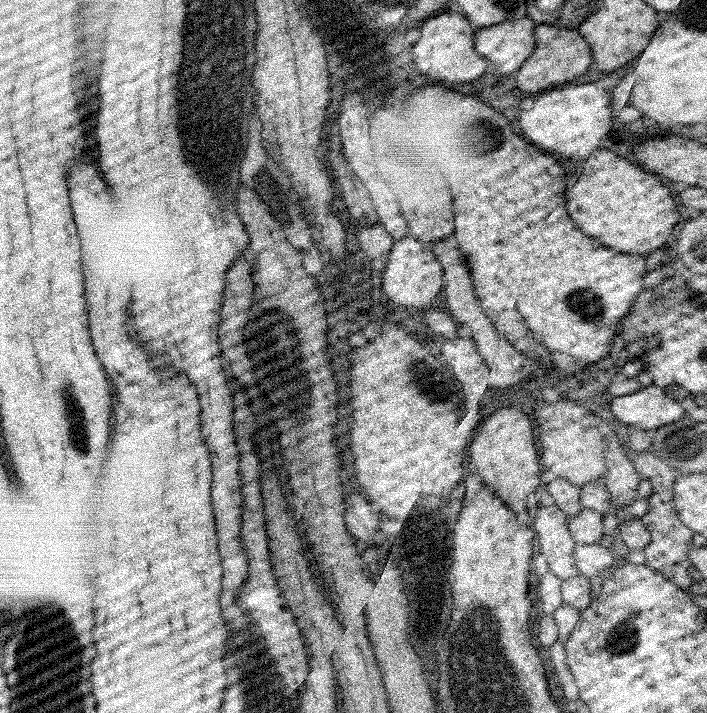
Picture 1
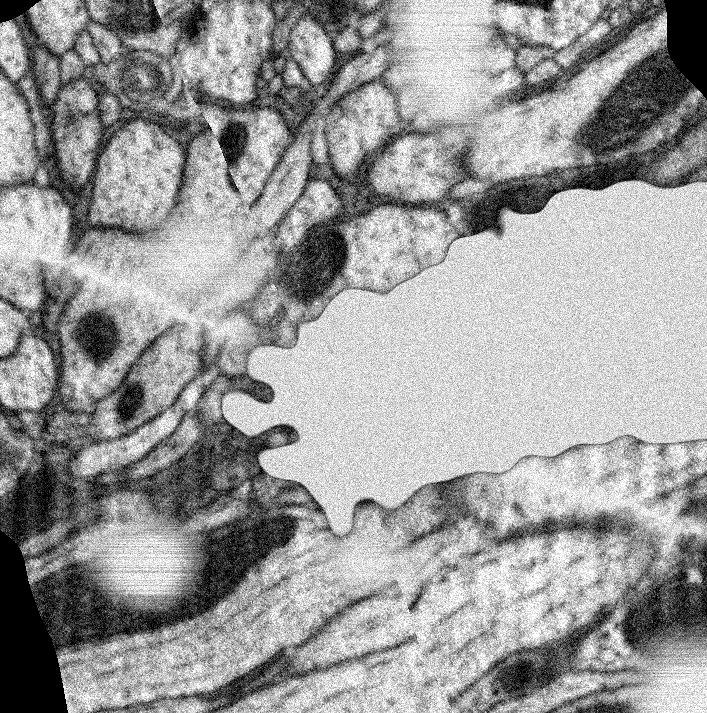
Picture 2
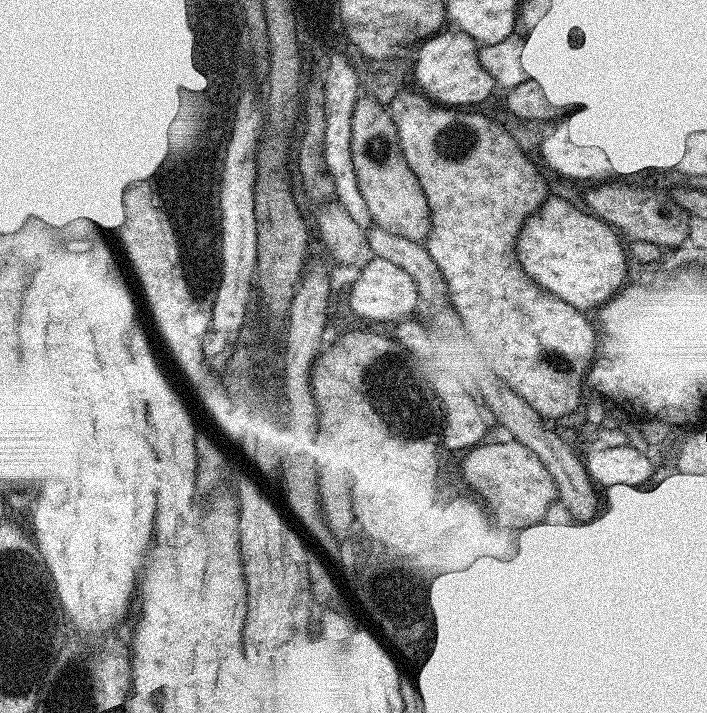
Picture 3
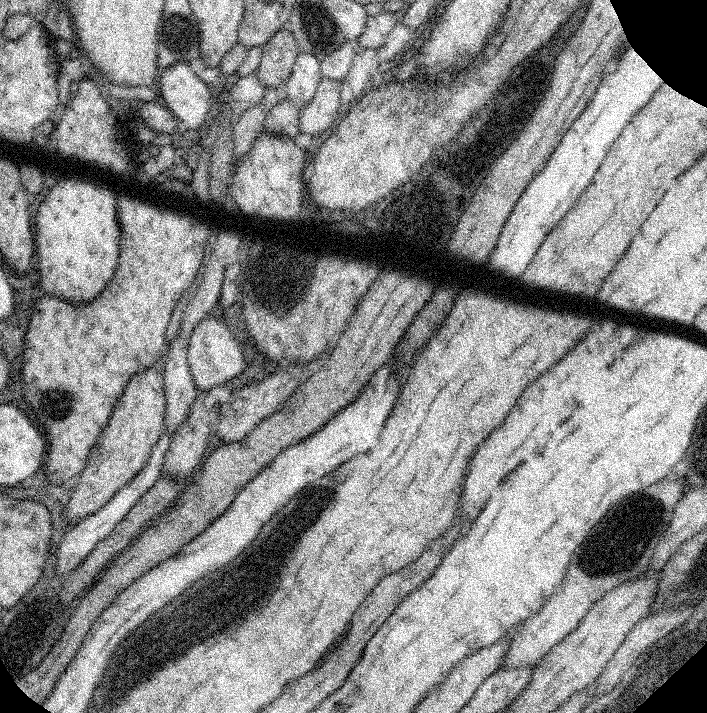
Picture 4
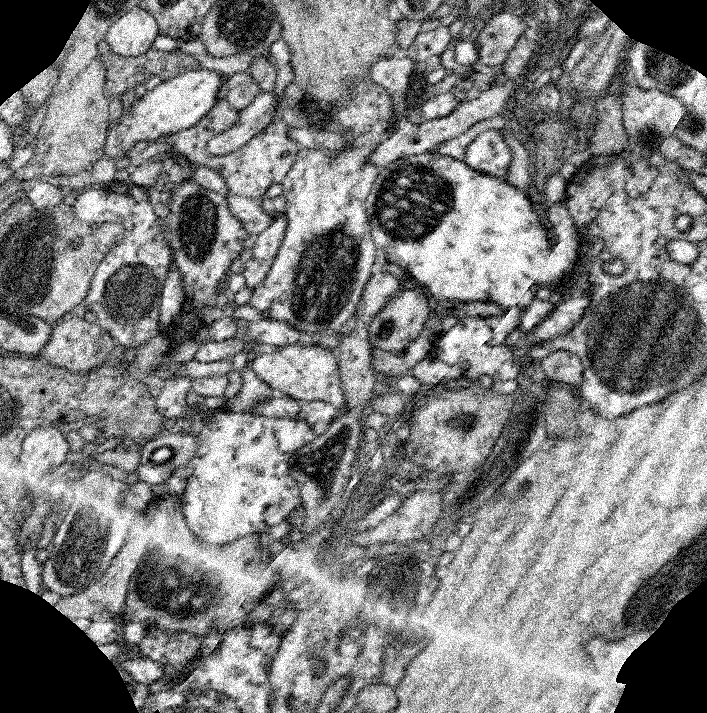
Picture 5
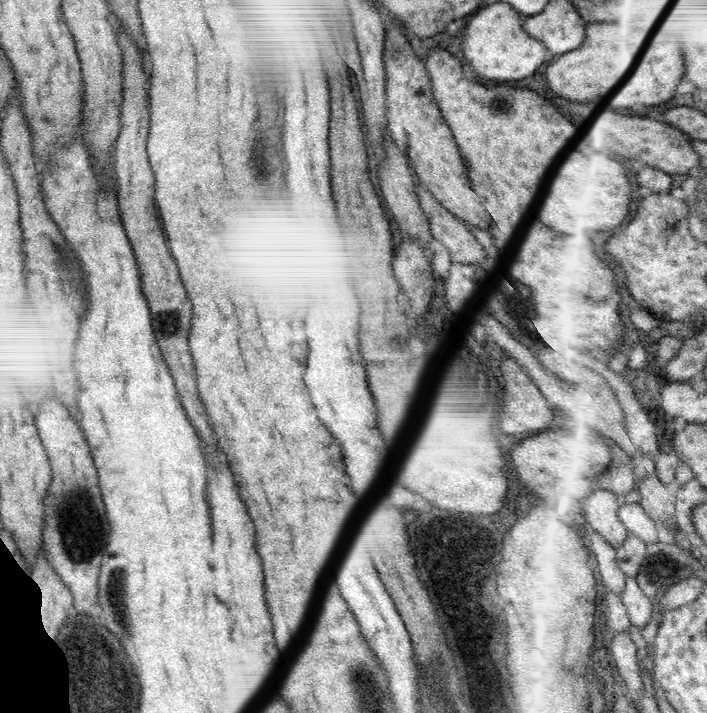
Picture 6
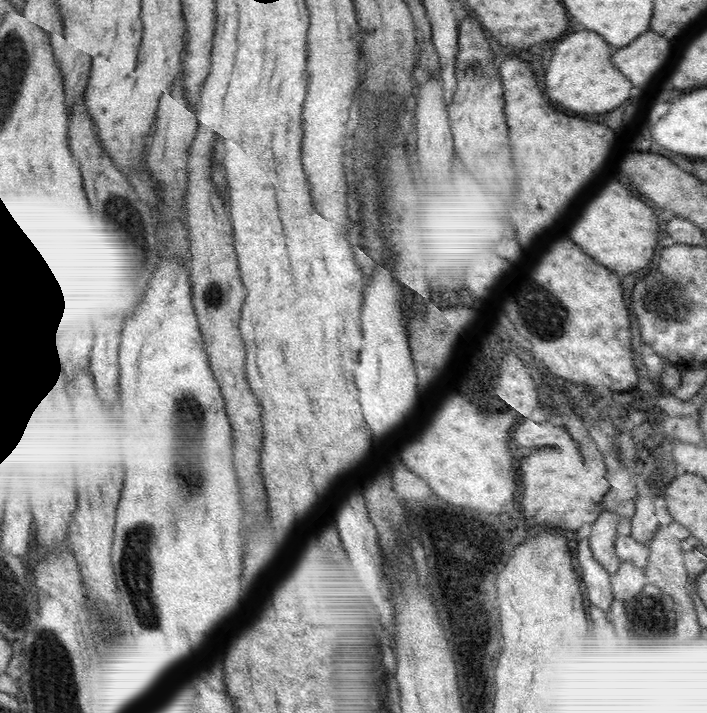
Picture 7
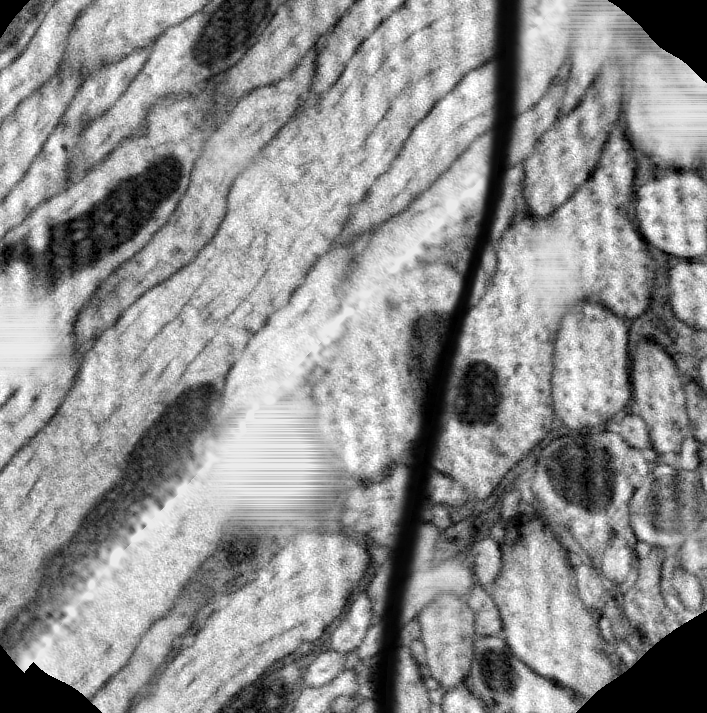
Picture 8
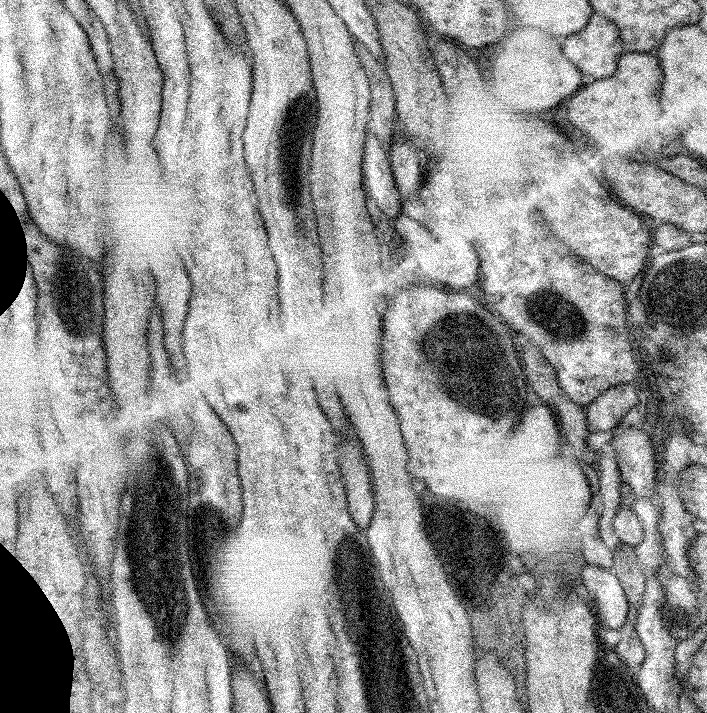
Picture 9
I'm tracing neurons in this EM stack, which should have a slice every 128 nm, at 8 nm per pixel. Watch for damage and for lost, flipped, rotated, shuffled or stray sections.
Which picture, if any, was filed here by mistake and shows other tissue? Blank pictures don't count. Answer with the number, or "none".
5

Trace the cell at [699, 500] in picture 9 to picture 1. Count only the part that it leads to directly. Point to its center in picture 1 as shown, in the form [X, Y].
[703, 505]

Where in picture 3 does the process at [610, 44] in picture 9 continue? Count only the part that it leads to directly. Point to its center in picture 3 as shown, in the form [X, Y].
[513, 61]

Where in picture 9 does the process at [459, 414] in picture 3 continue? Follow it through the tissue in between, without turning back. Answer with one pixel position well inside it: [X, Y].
[536, 437]

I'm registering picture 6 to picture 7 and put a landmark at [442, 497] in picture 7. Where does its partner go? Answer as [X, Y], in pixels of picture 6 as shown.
[421, 495]

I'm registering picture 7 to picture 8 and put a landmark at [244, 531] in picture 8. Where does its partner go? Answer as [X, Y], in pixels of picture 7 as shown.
[463, 616]

